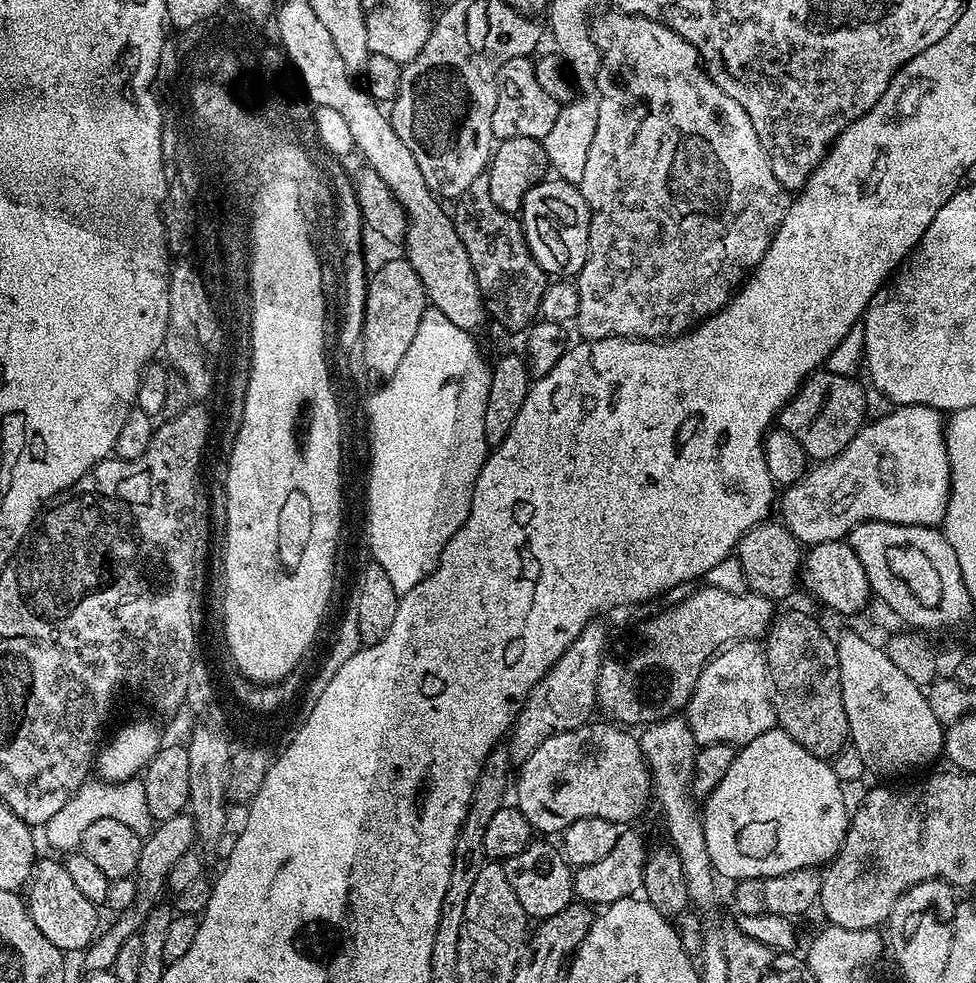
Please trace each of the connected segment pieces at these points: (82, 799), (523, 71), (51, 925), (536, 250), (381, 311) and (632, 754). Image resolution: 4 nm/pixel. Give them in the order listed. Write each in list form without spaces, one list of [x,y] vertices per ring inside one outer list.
[[[143,779],[117,780],[115,782],[85,782],[78,791],[43,825],[42,832],[48,839],[48,844],[58,851],[69,853],[79,845],[80,840],[86,834],[86,826],[91,826],[102,818],[115,818],[134,830],[134,834],[145,837],[154,827],[154,821],[150,810],[146,806],[146,786]]]
[[[529,57],[510,58],[498,70],[496,75],[498,102],[494,106],[492,134],[497,141],[510,138],[534,138],[543,141],[546,134],[554,127],[561,105],[557,104],[536,77],[535,63]]]
[[[37,859],[32,876],[26,885],[26,905],[30,918],[34,918],[34,926],[54,942],[61,952],[65,954],[83,953],[84,949],[96,939],[98,927],[96,928],[97,905],[86,898],[86,894],[78,891],[74,886],[74,878],[70,878],[67,867],[56,860]]]
[[[545,178],[526,194],[522,227],[530,254],[552,278],[572,278],[582,270],[588,253],[590,214],[579,187],[559,178]]]
[[[407,258],[388,260],[376,273],[373,271],[367,277],[358,361],[365,377],[368,375],[375,382],[383,382],[396,375],[418,330],[418,322],[422,322],[422,314],[429,307],[422,278],[418,278],[418,270],[410,266]]]
[[[589,722],[581,728],[546,738],[546,742],[519,765],[520,773],[518,768],[514,776],[514,804],[537,833],[560,834],[582,818],[602,818],[613,826],[624,826],[620,824],[626,823],[631,816],[642,815],[648,800],[650,804],[652,777],[648,775],[648,764],[644,761],[639,739],[615,723],[596,723]]]

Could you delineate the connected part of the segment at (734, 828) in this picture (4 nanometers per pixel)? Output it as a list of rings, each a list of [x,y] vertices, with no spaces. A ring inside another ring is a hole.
[[[778,726],[769,729],[768,732],[758,735],[758,738],[754,738],[753,741],[743,745],[737,751],[734,762],[730,762],[730,770],[726,770],[722,782],[718,782],[718,786],[714,786],[712,793],[703,801],[704,810],[702,806],[704,837],[706,838],[708,853],[712,859],[712,867],[717,877],[724,879],[725,876],[726,879],[732,880],[731,882],[739,882],[750,878],[766,878],[767,876],[795,872],[797,868],[812,870],[817,867],[815,864],[820,864],[819,866],[827,865],[838,854],[844,836],[848,833],[850,823],[850,808],[844,805],[844,792],[840,788],[843,788],[842,781],[836,776],[836,771],[832,769],[831,763],[827,760],[818,759],[814,754],[810,754],[810,750],[802,750],[802,746],[798,746],[798,742],[794,742],[794,738],[790,738],[790,734],[786,734]]]

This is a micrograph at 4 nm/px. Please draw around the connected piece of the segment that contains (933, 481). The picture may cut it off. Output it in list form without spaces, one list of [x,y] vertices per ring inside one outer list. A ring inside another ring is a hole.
[[[902,404],[891,409],[885,416],[880,416],[876,421],[865,423],[860,429],[859,434],[855,436],[832,460],[826,460],[817,463],[815,466],[809,467],[803,478],[798,482],[787,485],[783,489],[784,492],[780,496],[780,516],[779,519],[790,530],[790,534],[794,534],[794,538],[800,541],[801,545],[811,546],[813,544],[821,544],[822,542],[830,542],[831,540],[844,540],[852,528],[860,523],[868,520],[877,520],[884,523],[896,523],[902,526],[918,526],[935,528],[943,525],[944,515],[948,509],[948,495],[952,492],[952,471],[950,470],[950,462],[948,461],[948,451],[946,450],[946,420],[945,417],[937,410],[930,406],[922,406],[921,404]]]

